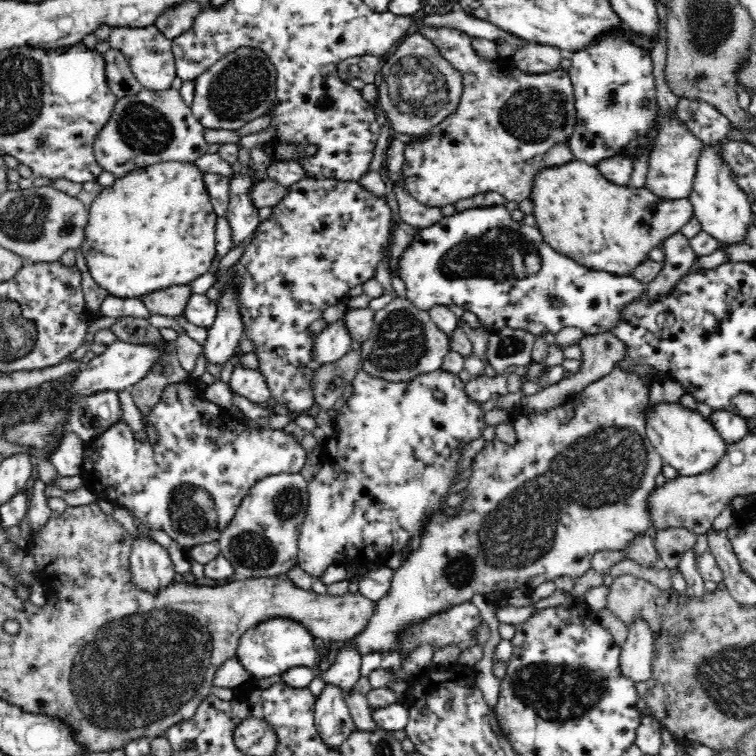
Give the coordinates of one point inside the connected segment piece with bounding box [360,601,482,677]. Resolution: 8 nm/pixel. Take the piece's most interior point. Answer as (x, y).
(455, 625)

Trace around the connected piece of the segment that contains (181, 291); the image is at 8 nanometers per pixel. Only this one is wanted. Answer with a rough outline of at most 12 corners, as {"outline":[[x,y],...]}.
{"outline":[[181,285],[142,298],[151,315],[183,317],[192,297]]}

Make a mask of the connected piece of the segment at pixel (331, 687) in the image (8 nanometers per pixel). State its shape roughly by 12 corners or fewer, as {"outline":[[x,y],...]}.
{"outline":[[327,684],[314,720],[334,751],[356,731],[341,689]]}

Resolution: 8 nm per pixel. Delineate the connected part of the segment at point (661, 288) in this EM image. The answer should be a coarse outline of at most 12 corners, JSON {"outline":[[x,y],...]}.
{"outline":[[680,233],[659,242],[660,274],[646,285],[651,300],[670,294],[698,256]]}

